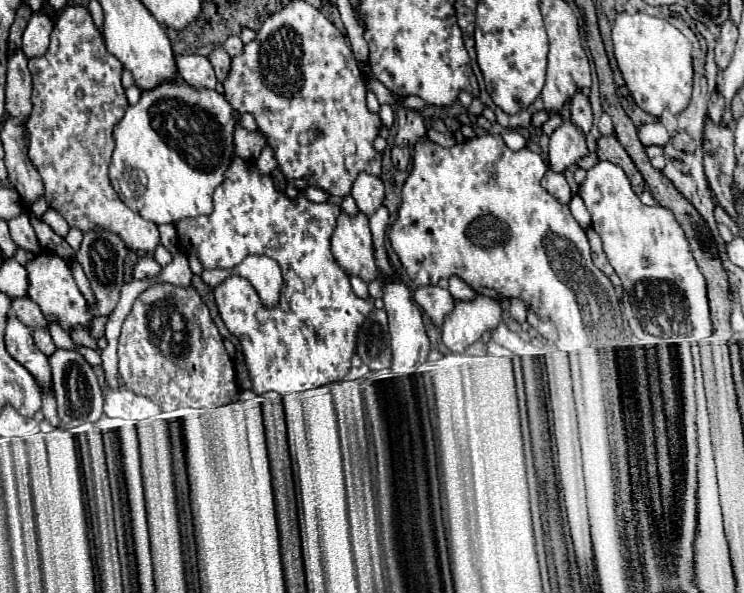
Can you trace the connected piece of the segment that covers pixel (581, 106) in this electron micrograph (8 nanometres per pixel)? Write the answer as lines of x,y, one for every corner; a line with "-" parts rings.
578,92
572,96
572,124
576,124
582,134
588,134
590,128
592,128
592,110
590,110
590,102
588,102
588,96

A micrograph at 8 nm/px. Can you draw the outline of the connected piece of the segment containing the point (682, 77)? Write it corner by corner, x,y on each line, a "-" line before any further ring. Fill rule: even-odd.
628,12
618,14
612,28
612,40
618,68
634,102
652,116
660,116
663,112
661,123
669,133
675,133
678,124
676,114
686,110
692,94
692,44
666,20

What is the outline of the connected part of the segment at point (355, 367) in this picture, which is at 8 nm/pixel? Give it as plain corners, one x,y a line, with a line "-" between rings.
354,352
354,356
352,356
352,368
350,368
350,372
346,374
346,378
348,378
348,380
356,380
356,378
362,378
362,376
366,376
366,374
368,374
368,368
362,364
358,352

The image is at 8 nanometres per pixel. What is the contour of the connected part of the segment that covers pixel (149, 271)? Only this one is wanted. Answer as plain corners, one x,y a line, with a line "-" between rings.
146,254
146,256
138,258
138,262
136,262
134,270
132,270
132,276
134,276
136,280
140,280
140,278
150,278
150,276
154,276
154,274
158,274
158,272
160,272
158,262
154,262
154,258
152,258
150,254

